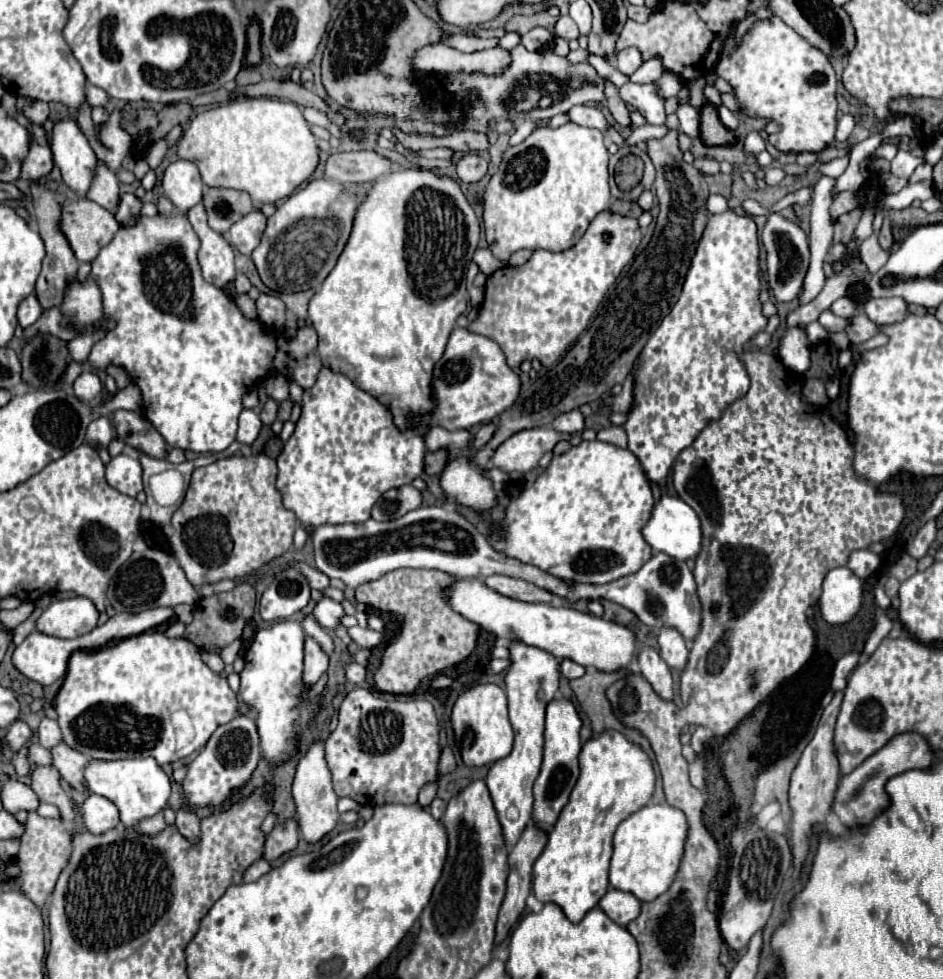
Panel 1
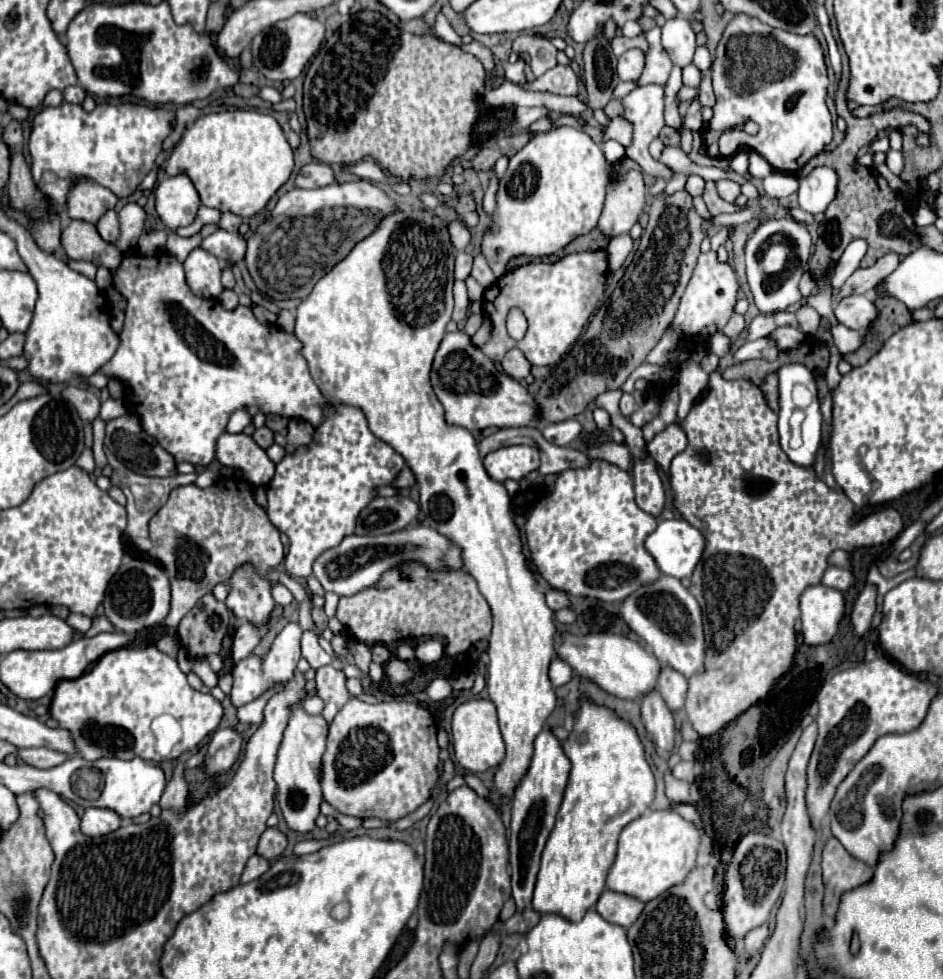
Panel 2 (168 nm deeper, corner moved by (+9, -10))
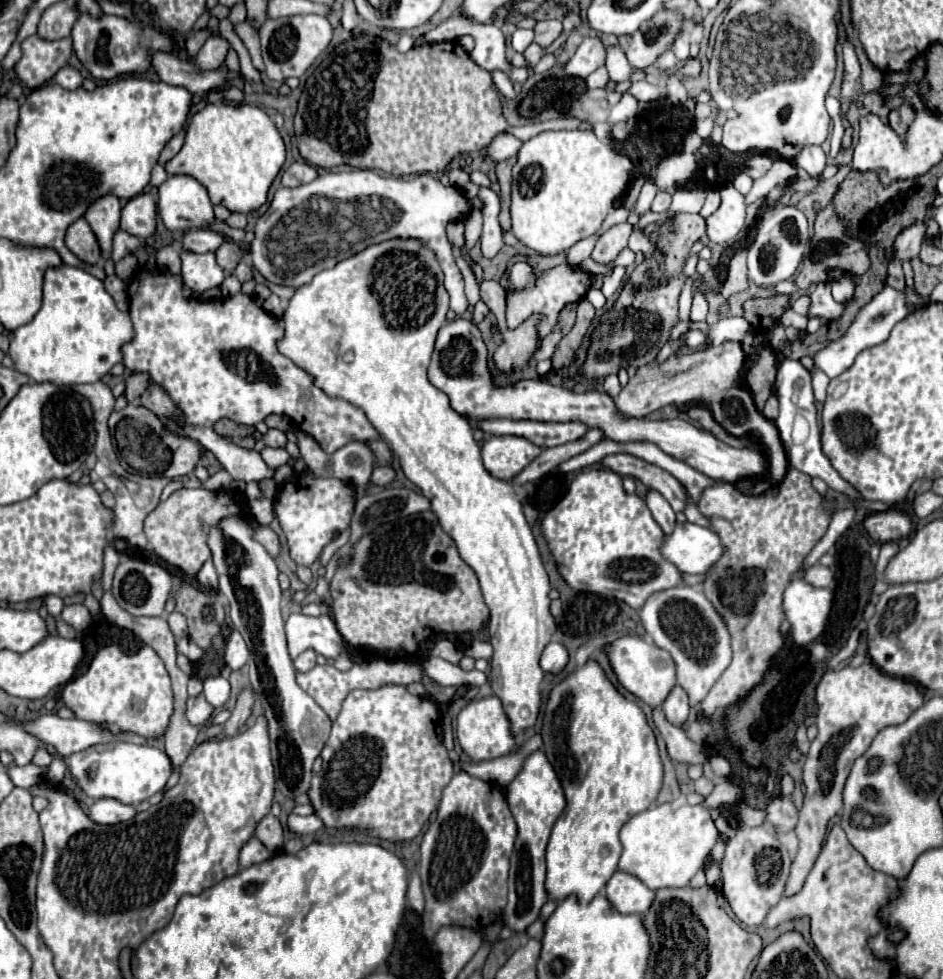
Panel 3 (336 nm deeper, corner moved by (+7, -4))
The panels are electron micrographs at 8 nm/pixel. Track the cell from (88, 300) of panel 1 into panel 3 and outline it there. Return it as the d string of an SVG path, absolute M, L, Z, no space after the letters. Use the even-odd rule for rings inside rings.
M47 267L43 283L43 305L39 313L23 327L11 333L9 355L17 371L33 377L37 383L77 385L95 383L121 361L119 347L133 339L129 313L117 309L103 281L91 277L81 267Z

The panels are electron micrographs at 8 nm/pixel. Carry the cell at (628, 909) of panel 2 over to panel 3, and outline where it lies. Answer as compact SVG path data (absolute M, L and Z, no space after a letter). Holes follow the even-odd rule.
M615 871L615 875L607 881L605 895L619 913L635 915L647 913L655 899L655 891L647 889L637 877L623 871Z

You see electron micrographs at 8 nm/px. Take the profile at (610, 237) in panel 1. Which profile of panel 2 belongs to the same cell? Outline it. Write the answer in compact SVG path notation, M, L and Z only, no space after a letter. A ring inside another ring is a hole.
M585 251L565 255L555 263L539 261L505 273L489 289L485 289L483 309L493 323L493 337L481 347L481 351L493 361L501 361L509 349L517 347L531 365L557 365L567 349L577 341L585 323L601 301L605 293L605 279L609 275L607 269L605 251ZM511 309L519 309L529 323L529 329L521 341L511 339L505 327L507 313Z

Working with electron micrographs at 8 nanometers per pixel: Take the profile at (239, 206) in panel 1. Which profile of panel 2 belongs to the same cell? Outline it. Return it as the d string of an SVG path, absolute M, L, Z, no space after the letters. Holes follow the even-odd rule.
M223 213L221 221L219 221L219 227L225 229L225 231L231 231L231 233L237 233L239 227L241 227L243 219L239 215L233 215L233 213Z

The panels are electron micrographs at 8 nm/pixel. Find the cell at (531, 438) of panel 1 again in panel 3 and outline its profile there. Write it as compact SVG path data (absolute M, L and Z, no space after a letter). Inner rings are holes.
M489 437L481 447L485 469L503 481L517 477L539 453L541 447L525 437Z

